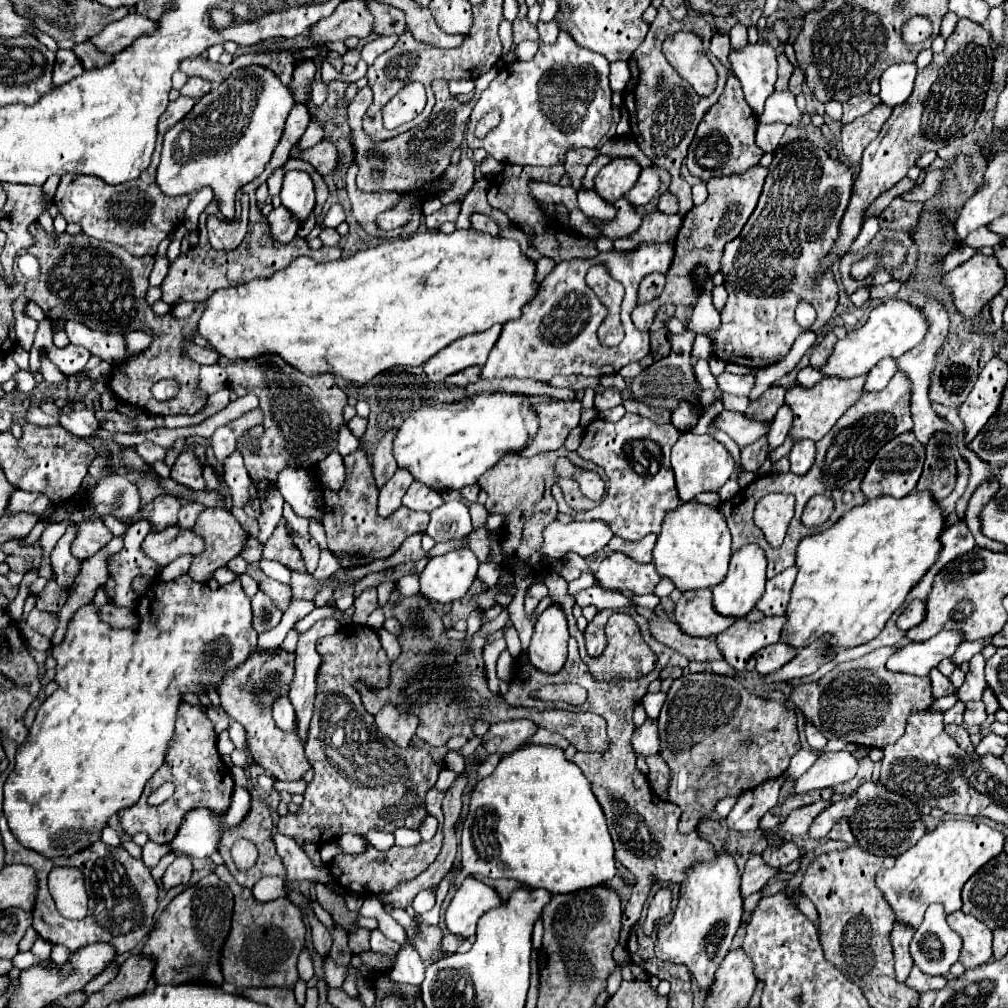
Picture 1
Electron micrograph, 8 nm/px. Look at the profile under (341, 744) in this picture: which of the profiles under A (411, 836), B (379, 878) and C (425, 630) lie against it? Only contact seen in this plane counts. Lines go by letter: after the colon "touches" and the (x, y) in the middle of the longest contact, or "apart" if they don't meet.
A: touches (406, 827)
B: touches (424, 800)
C: touches (363, 703)

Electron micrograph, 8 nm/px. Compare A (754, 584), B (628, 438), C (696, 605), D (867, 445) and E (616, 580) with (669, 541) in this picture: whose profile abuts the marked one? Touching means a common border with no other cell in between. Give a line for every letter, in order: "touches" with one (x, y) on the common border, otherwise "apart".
A: touches (726, 572)
B: touches (665, 515)
C: touches (697, 589)
D: touches (727, 526)
E: touches (656, 568)

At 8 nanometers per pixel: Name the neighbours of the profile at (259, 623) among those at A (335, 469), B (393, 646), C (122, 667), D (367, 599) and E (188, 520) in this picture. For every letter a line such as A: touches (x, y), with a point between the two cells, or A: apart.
A: apart
B: apart
C: touches (252, 617)
D: apart
E: apart

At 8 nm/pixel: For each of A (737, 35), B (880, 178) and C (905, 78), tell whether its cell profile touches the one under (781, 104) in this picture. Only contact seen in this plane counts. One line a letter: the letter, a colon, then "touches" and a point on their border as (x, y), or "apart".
A: apart
B: apart
C: apart

